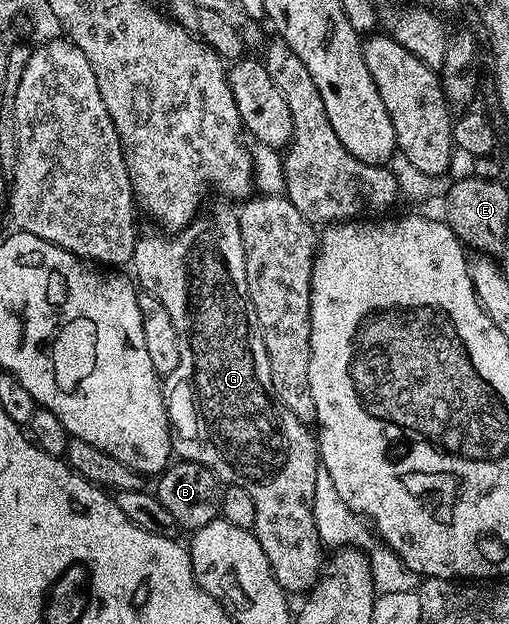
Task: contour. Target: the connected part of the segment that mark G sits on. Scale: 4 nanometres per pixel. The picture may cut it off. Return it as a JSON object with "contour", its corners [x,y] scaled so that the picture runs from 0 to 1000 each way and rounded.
{"contour":[[[450,325],[428,327],[415,340],[399,338],[383,346],[371,362],[344,370],[324,385],[318,378],[279,378],[273,377],[263,386],[263,415],[259,418],[261,447],[269,460],[281,468],[295,468],[330,497],[330,505],[338,508],[338,516],[346,522],[346,542],[354,542],[354,582],[346,585],[346,593],[322,615],[322,639],[326,644],[326,665],[334,668],[338,688],[338,724],[350,737],[383,737],[387,744],[409,747],[417,760],[424,760],[438,777],[462,776],[479,779],[487,785],[487,793],[495,796],[495,806],[503,809],[503,837],[495,848],[501,862],[519,875],[519,889],[527,894],[527,907],[534,907],[534,920],[542,933],[566,952],[578,949],[607,950],[609,944],[625,934],[637,917],[637,891],[633,883],[637,873],[633,864],[625,861],[621,849],[621,830],[617,829],[617,793],[621,792],[621,760],[629,753],[629,732],[625,728],[625,708],[619,694],[550,638],[542,638],[538,620],[534,619],[534,599],[527,587],[527,567],[519,561],[519,542],[511,535],[511,522],[503,510],[503,497],[495,490],[495,478],[487,471],[487,446],[483,444],[483,421],[479,420],[479,394],[472,381],[472,362],[468,361],[466,338]]]}

